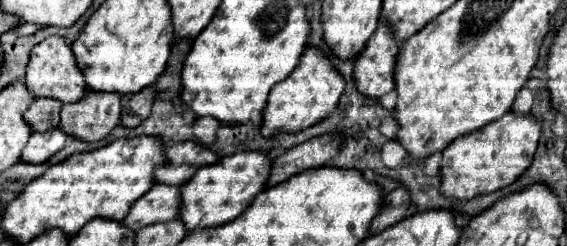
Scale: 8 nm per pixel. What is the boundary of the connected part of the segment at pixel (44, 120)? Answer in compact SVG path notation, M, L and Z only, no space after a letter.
M36 98L26 112L26 120L30 120L34 132L56 128L60 124L60 108L62 102L56 98Z

